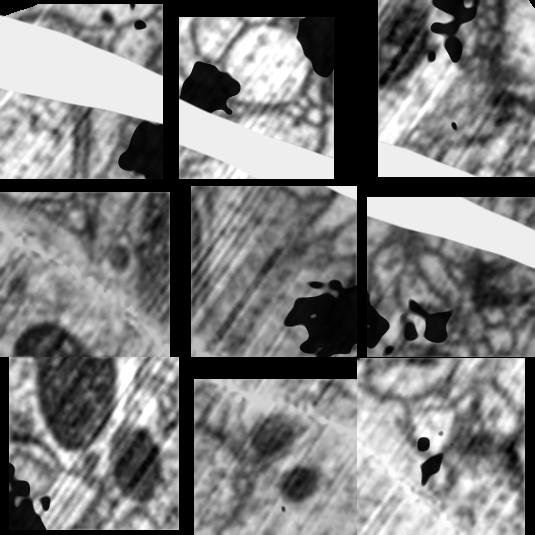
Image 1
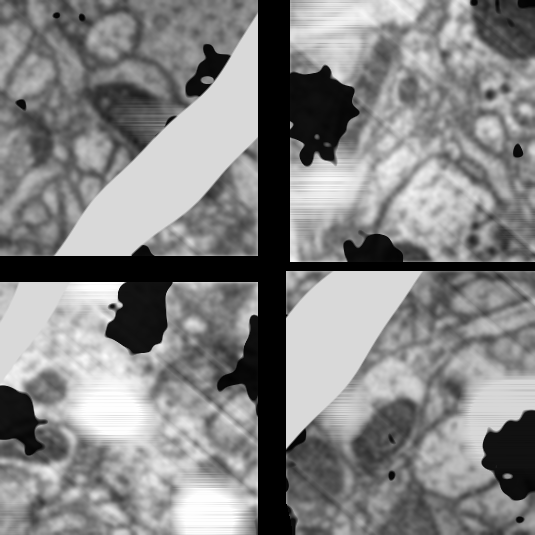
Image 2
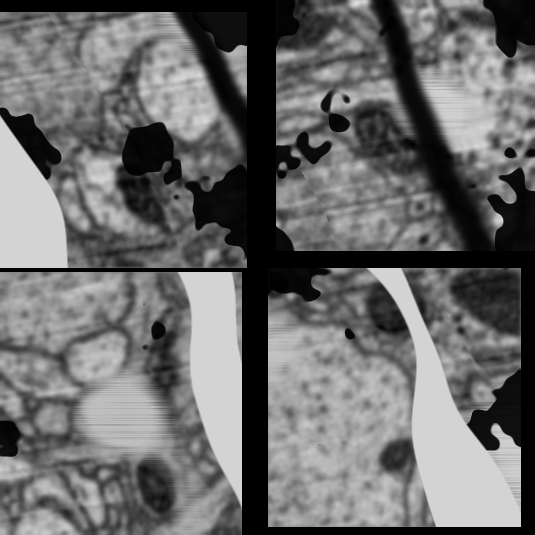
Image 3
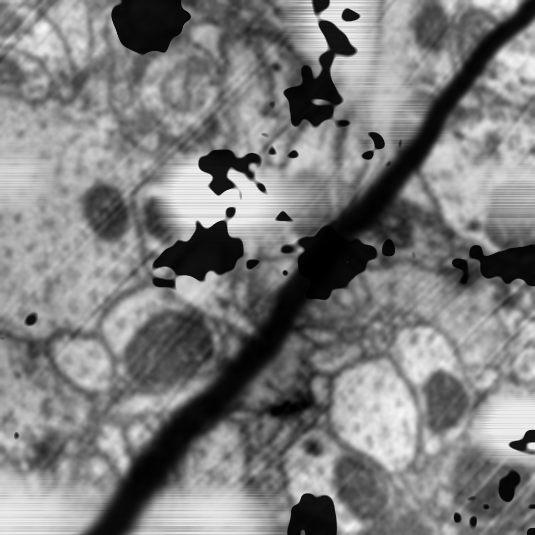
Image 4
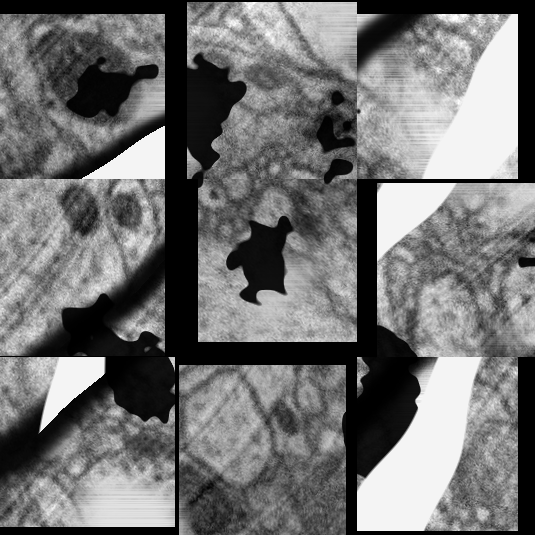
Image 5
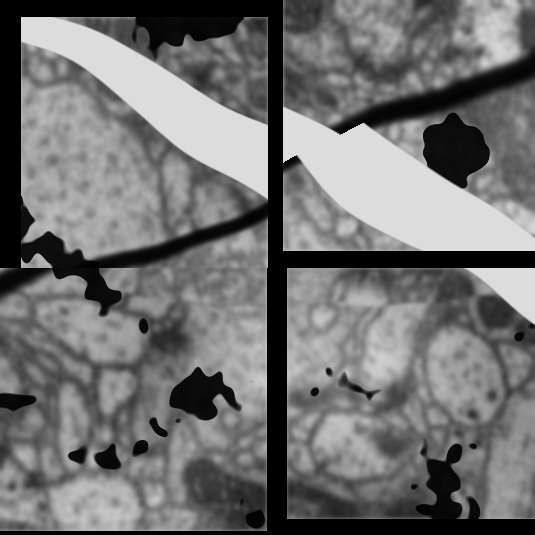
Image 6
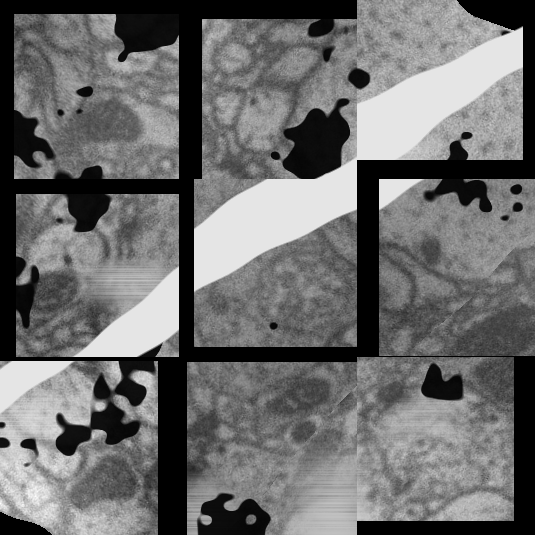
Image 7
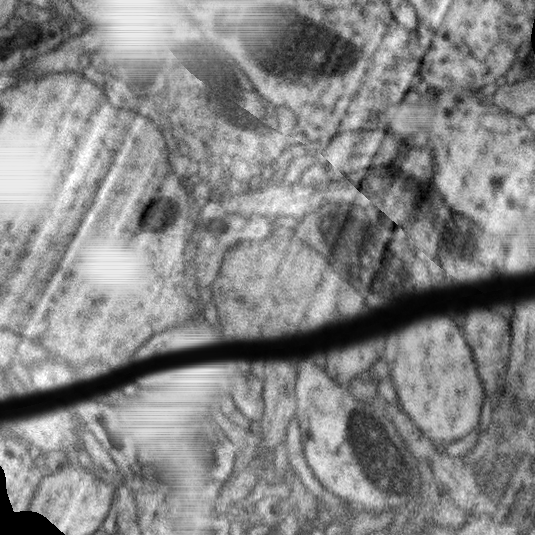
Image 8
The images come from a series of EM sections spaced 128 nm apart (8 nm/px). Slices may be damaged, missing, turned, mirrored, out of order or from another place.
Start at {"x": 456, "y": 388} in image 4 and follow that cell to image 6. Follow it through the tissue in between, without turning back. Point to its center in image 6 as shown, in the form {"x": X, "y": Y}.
{"x": 518, "y": 361}

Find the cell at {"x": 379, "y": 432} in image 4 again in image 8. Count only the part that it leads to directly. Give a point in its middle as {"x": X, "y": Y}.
{"x": 439, "y": 384}

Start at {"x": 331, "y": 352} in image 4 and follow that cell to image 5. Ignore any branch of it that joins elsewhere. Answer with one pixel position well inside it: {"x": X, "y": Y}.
{"x": 202, "y": 373}

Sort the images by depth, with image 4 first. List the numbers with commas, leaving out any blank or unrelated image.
4, 5, 2, 1, 8, 3, 7, 6

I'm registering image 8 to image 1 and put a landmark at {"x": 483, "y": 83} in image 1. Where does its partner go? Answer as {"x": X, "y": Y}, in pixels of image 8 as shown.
{"x": 296, "y": 504}

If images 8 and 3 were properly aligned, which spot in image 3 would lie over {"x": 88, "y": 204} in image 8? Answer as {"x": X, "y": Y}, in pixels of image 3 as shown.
{"x": 323, "y": 450}

